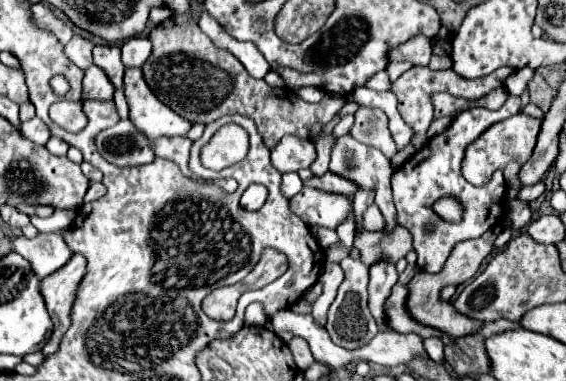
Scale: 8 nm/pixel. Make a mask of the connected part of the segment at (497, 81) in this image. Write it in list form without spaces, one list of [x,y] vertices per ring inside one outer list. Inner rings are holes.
[[[413,66],[413,68],[409,68],[405,74],[401,74],[401,76],[391,84],[391,90],[393,90],[393,94],[395,94],[397,100],[399,100],[399,114],[403,116],[403,120],[409,124],[416,134],[410,144],[417,151],[421,150],[421,148],[427,144],[426,141],[428,142],[426,132],[429,128],[429,124],[431,124],[431,120],[433,120],[433,106],[431,106],[431,94],[433,94],[433,92],[449,92],[449,94],[455,94],[455,96],[461,96],[461,98],[467,98],[467,100],[475,100],[475,98],[485,96],[489,90],[503,86],[505,78],[507,78],[511,72],[513,72],[511,68],[499,68],[499,70],[495,70],[495,72],[489,74],[489,76],[475,78],[475,80],[465,80],[465,78],[459,78],[453,70],[433,72],[433,70],[427,68],[427,66]]]

